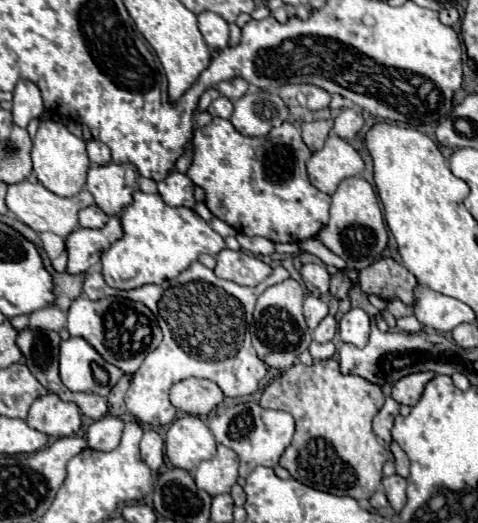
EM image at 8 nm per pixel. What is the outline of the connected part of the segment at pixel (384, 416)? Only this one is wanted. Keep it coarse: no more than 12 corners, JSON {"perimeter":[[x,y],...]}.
{"perimeter":[[388,397],[372,421],[376,437],[392,441],[390,429],[400,405]]}

